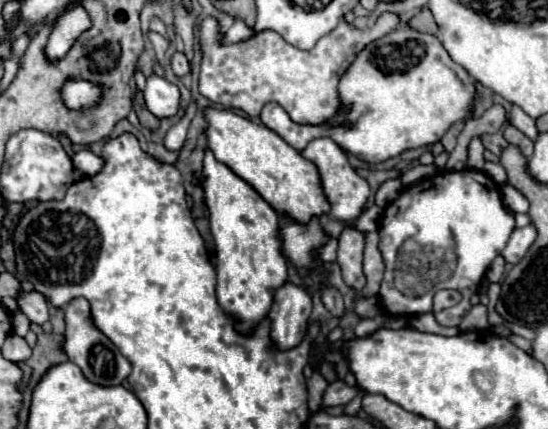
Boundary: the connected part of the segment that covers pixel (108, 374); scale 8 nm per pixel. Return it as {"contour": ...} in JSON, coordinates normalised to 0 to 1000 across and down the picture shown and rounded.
{"contour":[[[157,697],[128,702],[117,720],[117,744],[120,744],[117,818],[120,818],[124,837],[146,855],[153,879],[164,893],[175,893],[186,902],[204,902],[204,897],[226,893],[226,883],[237,874],[237,846],[234,846],[234,837],[223,832],[223,823],[208,809],[208,800],[172,762],[172,753],[164,744],[161,702]]]}

